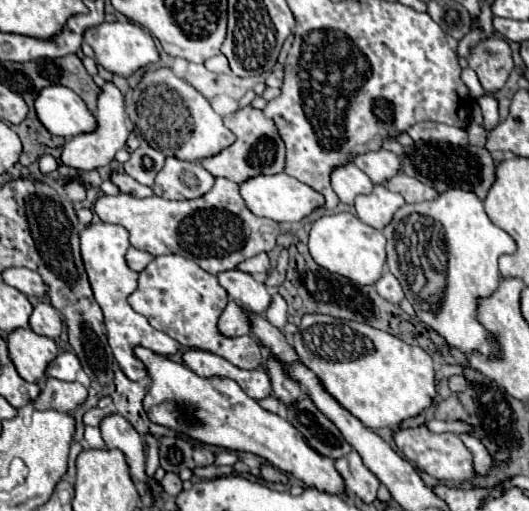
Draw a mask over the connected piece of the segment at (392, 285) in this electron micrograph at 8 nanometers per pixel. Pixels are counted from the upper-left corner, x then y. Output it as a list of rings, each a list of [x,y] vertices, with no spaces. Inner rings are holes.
[[[385,271],[381,275],[381,279],[375,283],[375,289],[383,299],[387,299],[391,303],[399,303],[403,299],[403,289],[401,289],[397,277],[393,273],[389,273],[389,271]]]

